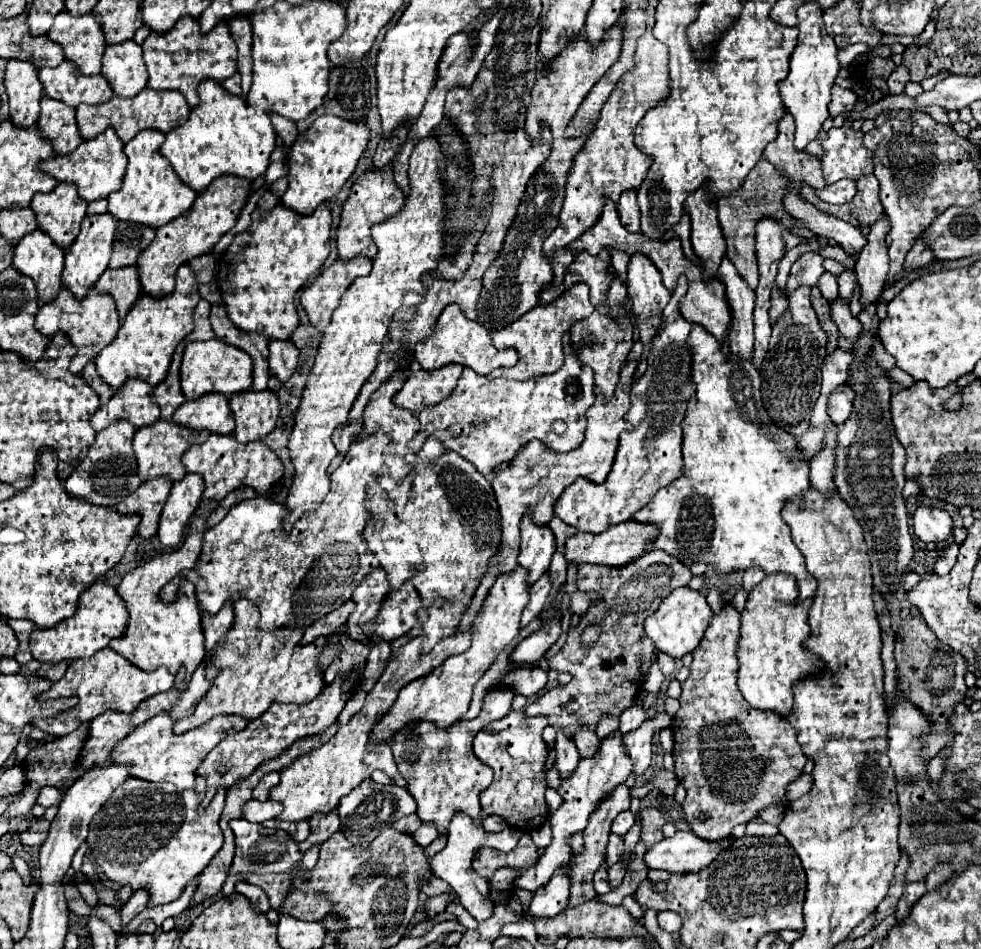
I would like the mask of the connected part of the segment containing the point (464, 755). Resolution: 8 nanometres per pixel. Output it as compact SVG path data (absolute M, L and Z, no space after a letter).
M490 688L484 696L482 710L472 720L458 720L448 728L438 728L438 724L432 724L428 720L410 722L400 732L392 736L392 752L398 766L398 772L408 782L408 792L414 796L422 822L436 822L438 832L446 834L448 822L454 812L464 812L472 816L474 820L482 822L480 816L480 802L478 796L484 788L492 782L492 768L482 764L474 752L472 752L472 740L474 736L486 728L490 722L500 720L506 716L512 708L514 700L512 688Z

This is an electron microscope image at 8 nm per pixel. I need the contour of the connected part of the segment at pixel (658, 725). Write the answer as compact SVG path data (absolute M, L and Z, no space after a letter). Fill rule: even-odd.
M654 712L652 718L646 718L644 724L632 732L626 734L626 748L630 752L630 758L634 760L634 772L644 774L644 770L650 766L652 756L652 738L662 728L668 728L672 724L672 716L666 712Z

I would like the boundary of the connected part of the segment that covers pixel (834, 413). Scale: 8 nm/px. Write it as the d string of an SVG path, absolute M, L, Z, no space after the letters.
M840 386L832 392L830 400L828 400L828 412L830 418L840 426L850 418L852 412L852 402L854 402L854 390L848 386Z

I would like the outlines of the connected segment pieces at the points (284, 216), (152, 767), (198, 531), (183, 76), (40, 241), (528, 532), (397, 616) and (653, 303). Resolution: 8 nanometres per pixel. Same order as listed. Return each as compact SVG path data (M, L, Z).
M328 202L320 204L308 216L294 212L294 210L286 208L284 204L278 204L266 212L260 208L256 208L252 212L252 224L248 226L248 230L234 236L234 242L222 254L220 272L218 272L218 284L222 290L222 300L226 302L230 320L238 328L256 330L270 340L274 340L274 338L286 340L292 336L292 332L298 326L294 296L312 276L318 274L320 266L328 258L328 254L330 254L330 248L328 248L330 224L332 224L332 214L328 208Z
M226 714L226 716L216 716L208 720L200 728L194 728L176 736L126 736L126 740L118 744L112 758L114 762L120 762L120 764L132 764L130 776L134 778L142 778L148 782L172 782L178 790L194 788L196 768L204 760L206 752L210 752L228 734L242 730L246 724L248 722L240 720L238 714Z
M202 500L194 512L194 518L188 526L188 532L186 532L186 538L182 540L182 544L178 548L158 554L158 556L150 558L148 562L140 564L138 568L130 570L118 586L118 596L124 600L130 618L128 618L126 632L120 638L112 638L110 648L116 650L118 654L122 654L126 660L130 660L134 666L138 666L142 670L156 670L160 666L166 666L172 674L178 674L180 666L186 666L188 676L186 676L182 688L186 688L192 672L206 656L206 648L202 644L202 624L200 624L198 600L194 594L190 594L186 590L184 582L180 584L174 602L164 602L160 598L160 592L172 578L182 576L198 560L200 548L202 548L204 522L212 512L214 512L214 500Z
M182 16L170 32L152 32L144 44L144 62L148 68L148 88L152 90L180 90L186 96L190 108L198 104L198 84L206 78L214 78L218 82L230 78L236 72L236 44L228 30L226 22L218 22L208 34L204 34L198 26L198 20L192 16Z
M36 228L34 232L26 234L14 250L14 268L18 268L22 274L30 276L36 282L38 288L38 300L44 304L46 300L54 300L54 296L58 296L60 288L62 288L62 264L64 264L64 250L58 248L58 244L40 228Z
M526 514L520 524L522 540L520 540L520 554L518 564L526 564L530 568L530 584L542 576L548 566L550 558L556 552L556 538L550 526L538 526L532 522L532 516Z
M406 580L400 588L390 590L376 614L374 620L366 622L362 626L362 632L366 636L378 636L386 642L392 642L394 638L406 634L414 624L416 616L414 612L418 610L418 592L410 580Z
M642 252L630 256L628 296L632 302L634 324L640 332L640 342L650 342L660 328L662 310L668 304L672 292L662 284L658 268Z

